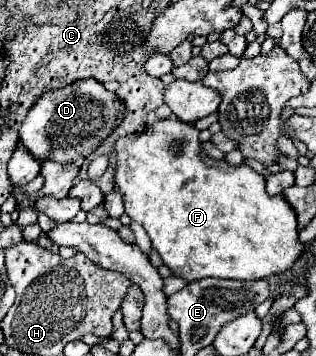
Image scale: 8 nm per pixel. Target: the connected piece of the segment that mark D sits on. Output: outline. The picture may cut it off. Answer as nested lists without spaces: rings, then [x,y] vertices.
[[[91,78],[75,80],[65,88],[43,94],[27,112],[27,118],[19,128],[19,136],[21,144],[41,162],[81,162],[91,152],[95,152],[99,144],[121,124],[123,116],[125,104],[115,92],[109,92],[101,82]]]

